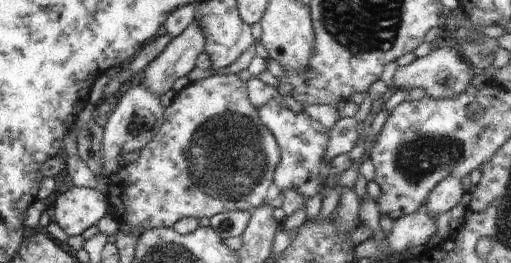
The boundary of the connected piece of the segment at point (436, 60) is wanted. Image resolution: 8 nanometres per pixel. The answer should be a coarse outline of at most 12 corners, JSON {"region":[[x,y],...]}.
{"region":[[456,46],[398,66],[392,89],[452,98],[476,71]]}

